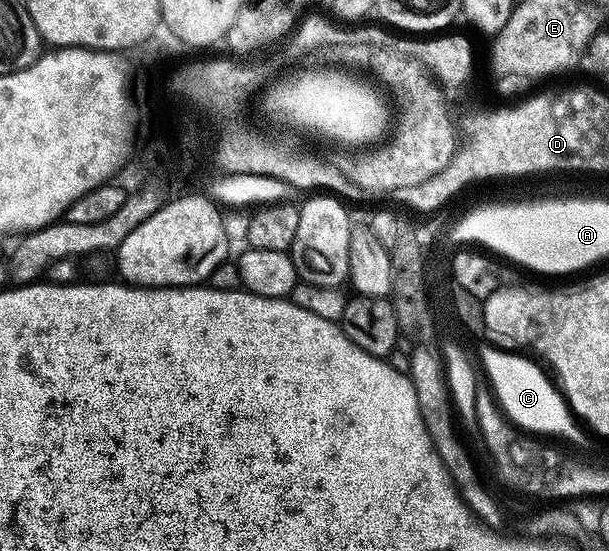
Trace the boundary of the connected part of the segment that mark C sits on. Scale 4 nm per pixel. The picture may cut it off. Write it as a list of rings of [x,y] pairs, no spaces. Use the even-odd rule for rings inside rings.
[[[503,349],[482,350],[479,361],[483,363],[486,380],[499,407],[513,425],[520,430],[559,437],[574,448],[588,448],[590,434],[572,413],[559,387],[535,362],[515,353],[506,353]]]

